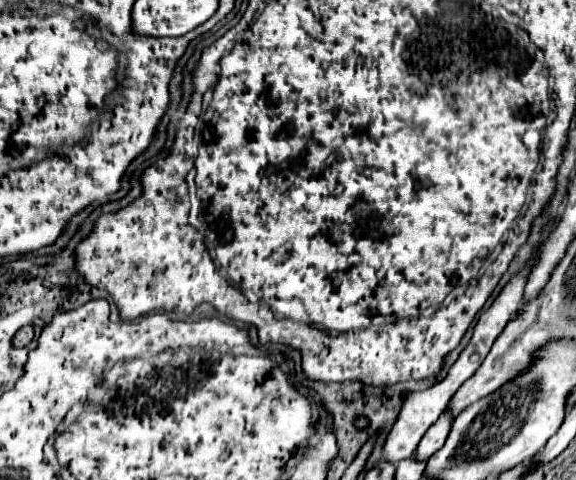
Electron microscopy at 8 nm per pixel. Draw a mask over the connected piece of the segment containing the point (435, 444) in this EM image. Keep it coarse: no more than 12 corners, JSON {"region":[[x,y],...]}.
{"region":[[443,413],[421,437],[413,459],[425,461],[445,443],[453,417]]}

